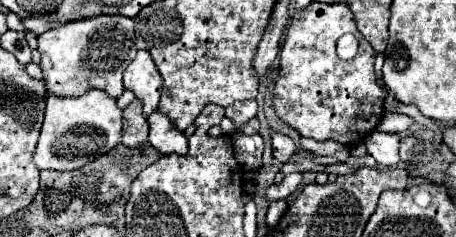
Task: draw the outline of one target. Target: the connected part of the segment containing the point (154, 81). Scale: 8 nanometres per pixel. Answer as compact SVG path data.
M138 50L132 64L126 68L124 88L134 92L136 98L142 102L144 116L152 114L158 108L158 100L162 92L162 78L156 70L152 56L146 50Z

